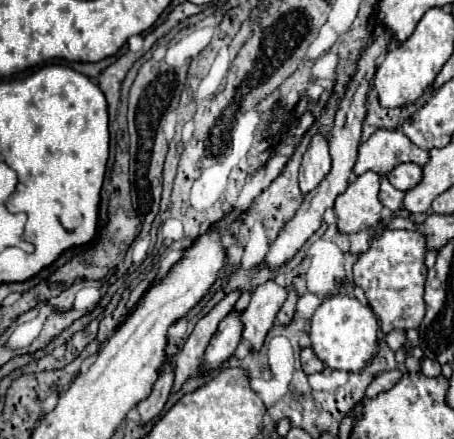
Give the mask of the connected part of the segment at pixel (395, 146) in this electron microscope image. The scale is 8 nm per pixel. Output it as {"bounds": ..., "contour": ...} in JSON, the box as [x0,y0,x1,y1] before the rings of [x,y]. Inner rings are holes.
{"bounds":[353,130,429,176],"contour":[[[377,130],[367,142],[359,146],[359,160],[353,168],[355,176],[363,172],[377,172],[387,176],[401,162],[413,162],[425,166],[429,158],[427,150],[417,148],[401,130]]]}

